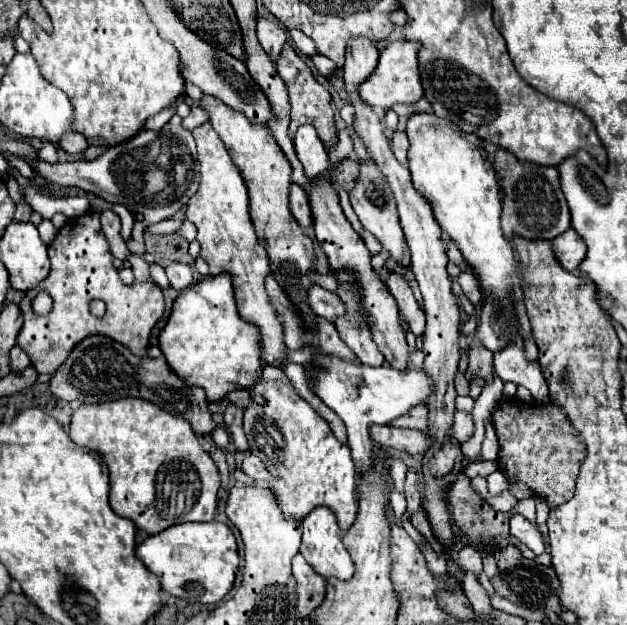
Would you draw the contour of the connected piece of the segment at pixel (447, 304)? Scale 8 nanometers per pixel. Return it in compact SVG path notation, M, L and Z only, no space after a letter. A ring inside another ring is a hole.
M355 36L349 40L347 44L347 60L343 66L343 78L345 78L345 90L349 92L349 98L353 100L353 106L357 110L355 116L355 126L353 130L361 136L361 140L365 142L365 146L369 148L369 156L373 158L373 162L377 166L381 166L381 172L385 172L389 186L393 188L393 194L397 198L397 212L399 212L399 220L401 220L401 228L405 232L409 250L411 250L411 270L415 274L415 280L419 282L423 300L425 300L425 318L427 318L427 328L423 334L423 352L425 352L425 362L423 362L423 370L429 376L431 384L433 384L433 392L427 396L425 404L429 408L429 428L427 434L431 438L429 450L423 456L423 476L425 476L425 502L423 508L427 512L427 520L431 524L431 532L435 534L437 542L445 548L453 548L455 544L455 534L451 530L451 520L449 520L449 510L447 510L447 490L449 486L457 480L457 472L463 468L461 460L461 444L455 440L455 436L451 434L451 426L453 426L453 412L455 412L455 374L457 374L457 364L459 364L459 344L457 338L461 334L459 330L459 304L457 304L457 296L451 292L451 280L449 274L445 270L447 266L447 254L445 254L445 246L443 246L443 232L433 216L433 210L429 206L429 202L413 188L411 184L411 174L409 170L399 164L391 152L391 142L387 138L383 120L377 116L377 112L359 100L357 96L357 88L361 86L361 82L365 82L371 72L375 70L379 60L379 48L373 40L363 38L363 36Z

